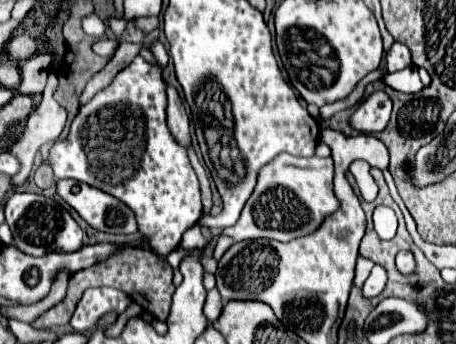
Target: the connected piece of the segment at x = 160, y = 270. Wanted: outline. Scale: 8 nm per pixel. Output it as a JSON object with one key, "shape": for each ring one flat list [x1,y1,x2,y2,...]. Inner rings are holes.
{"shape":[[127,248,127,250,121,250,115,256,107,258,105,262,99,262,91,268,75,272,69,278,69,288,67,288,63,302,59,302,55,308,43,312,39,318,35,318,35,322,31,322,31,326,33,328,51,328,51,326,69,324,71,314,75,312,75,306,77,306,79,298,83,296,83,292,87,288,95,288,95,286,113,286,113,288,123,290,137,304,141,304,145,312,151,312,161,322,167,320,167,314,171,308,171,298,175,292,173,268,169,266,169,262,163,256,157,256,153,250,145,250,145,248]]}

